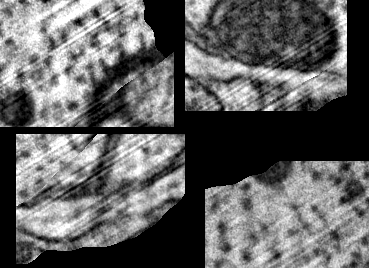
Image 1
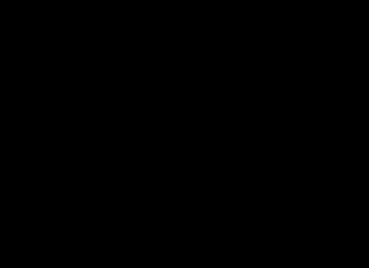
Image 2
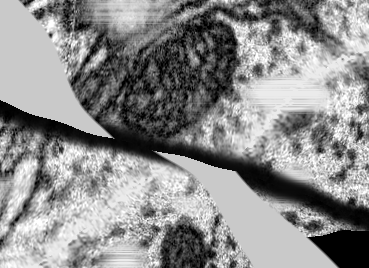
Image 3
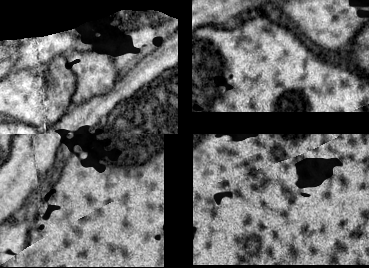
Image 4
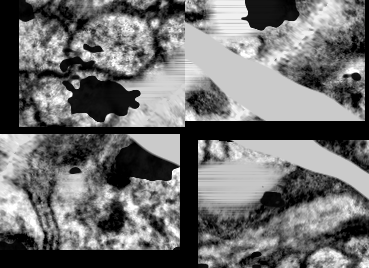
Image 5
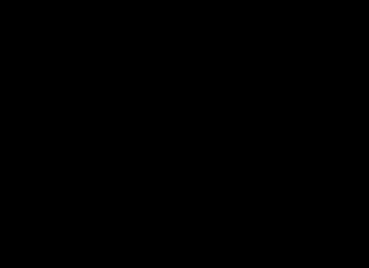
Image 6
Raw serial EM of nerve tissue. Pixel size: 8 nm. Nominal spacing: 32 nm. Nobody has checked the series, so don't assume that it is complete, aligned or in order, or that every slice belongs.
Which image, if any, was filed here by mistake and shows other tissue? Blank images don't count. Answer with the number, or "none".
5

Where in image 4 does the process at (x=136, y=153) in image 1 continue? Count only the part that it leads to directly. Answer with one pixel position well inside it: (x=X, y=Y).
(x=332, y=21)

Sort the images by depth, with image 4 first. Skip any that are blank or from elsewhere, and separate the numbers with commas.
4, 1, 3

